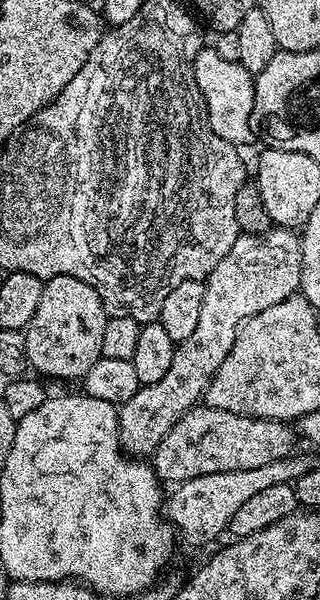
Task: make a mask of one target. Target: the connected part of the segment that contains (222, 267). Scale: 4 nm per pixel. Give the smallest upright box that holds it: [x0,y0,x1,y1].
[117,227,301,458]

